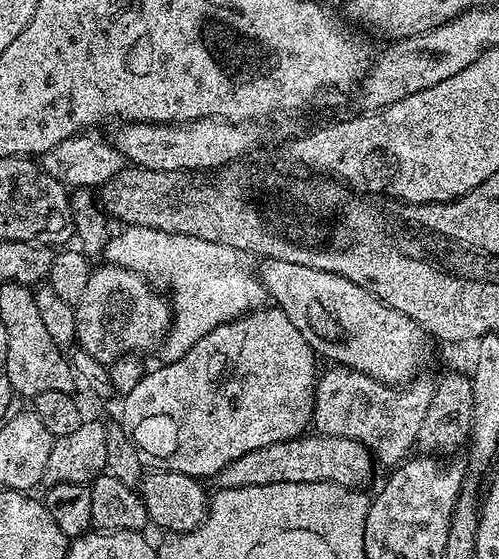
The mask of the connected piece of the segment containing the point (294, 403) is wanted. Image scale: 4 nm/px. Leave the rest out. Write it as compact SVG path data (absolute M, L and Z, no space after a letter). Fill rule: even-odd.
M277 307L257 308L247 315L240 316L229 323L223 323L218 329L206 333L192 345L178 361L173 363L164 363L145 372L142 381L134 385L134 389L126 396L123 396L122 417L120 424L124 431L132 439L132 443L141 451L143 458L152 462L157 468L173 471L174 473L186 473L190 477L204 481L207 475L212 477L219 476L220 470L238 457L245 456L246 453L254 452L255 449L266 448L267 445L280 444L282 441L299 438L311 424L313 409L316 407L316 386L319 383L318 370L316 371L316 362L318 357L306 341L302 333L295 328L294 323L286 317L283 310Z

